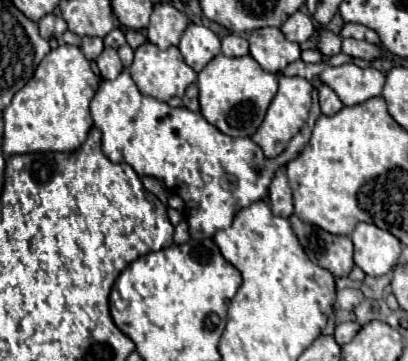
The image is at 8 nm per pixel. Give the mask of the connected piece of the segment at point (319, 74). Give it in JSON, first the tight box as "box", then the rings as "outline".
{"box":[283,59,385,105],"outline":[[[301,59],[287,65],[283,71],[285,75],[299,75],[309,81],[317,81],[323,85],[329,85],[337,97],[343,101],[343,105],[359,105],[371,97],[381,95],[381,89],[385,85],[385,75],[373,67],[361,69],[353,63],[331,67],[327,63],[303,63]]]}

